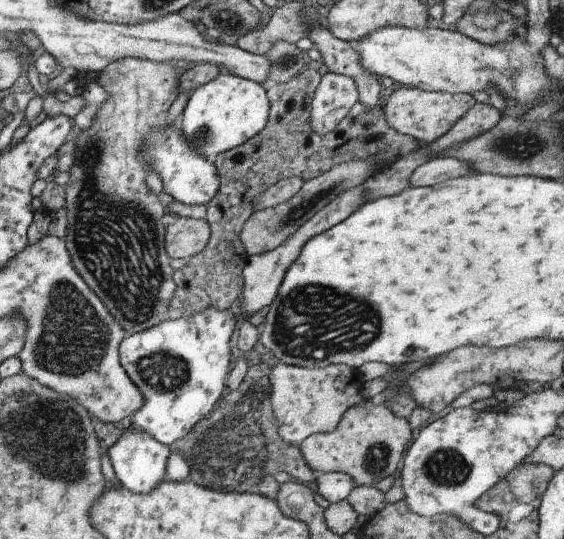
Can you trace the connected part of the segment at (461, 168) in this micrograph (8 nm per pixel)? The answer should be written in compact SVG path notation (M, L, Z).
M441 157L437 159L431 159L420 167L417 167L410 175L410 186L426 187L436 185L438 182L443 182L445 179L464 177L469 174L477 173L472 172L472 166L470 162L456 159L455 157Z

